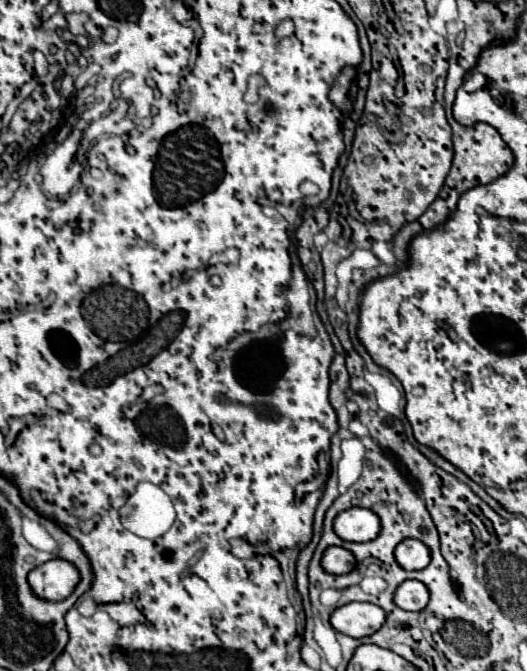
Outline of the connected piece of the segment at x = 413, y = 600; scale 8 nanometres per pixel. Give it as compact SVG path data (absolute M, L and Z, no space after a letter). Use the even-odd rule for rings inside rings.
M404 581L394 591L394 603L404 611L422 611L428 597L428 589L420 581Z

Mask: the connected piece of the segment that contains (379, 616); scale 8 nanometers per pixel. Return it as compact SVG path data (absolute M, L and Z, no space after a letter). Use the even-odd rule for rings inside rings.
M346 603L330 615L330 625L350 637L368 637L382 627L386 613L374 603Z

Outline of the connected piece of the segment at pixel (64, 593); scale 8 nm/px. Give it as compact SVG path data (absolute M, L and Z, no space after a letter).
M52 559L30 571L28 583L34 595L38 595L40 599L62 601L74 591L78 583L78 571L64 559Z

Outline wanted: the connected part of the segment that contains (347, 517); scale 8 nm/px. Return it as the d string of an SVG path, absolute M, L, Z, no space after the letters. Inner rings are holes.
M352 507L336 515L334 533L342 541L372 541L380 533L380 519L370 509Z

